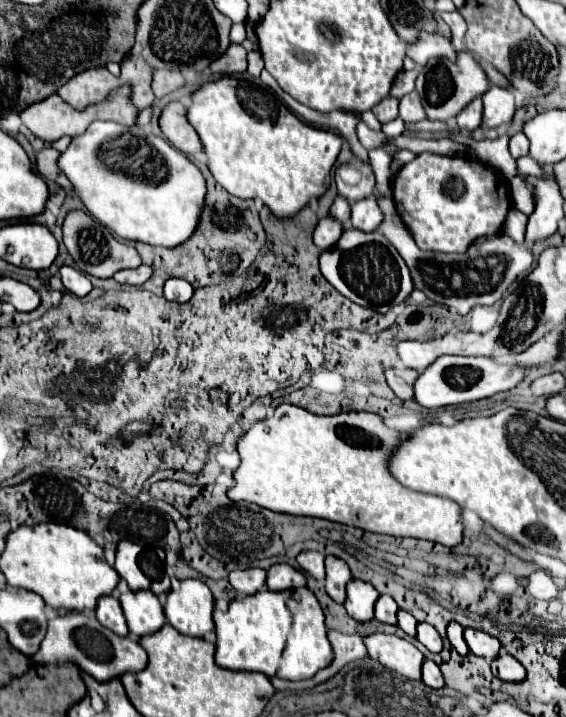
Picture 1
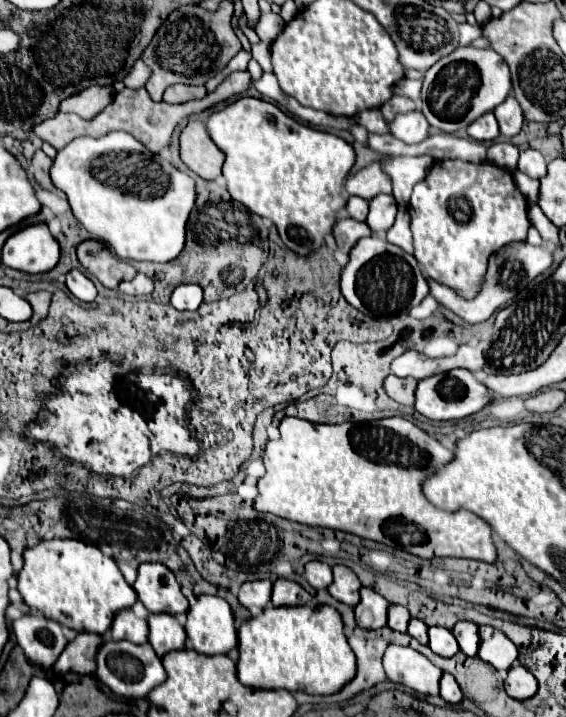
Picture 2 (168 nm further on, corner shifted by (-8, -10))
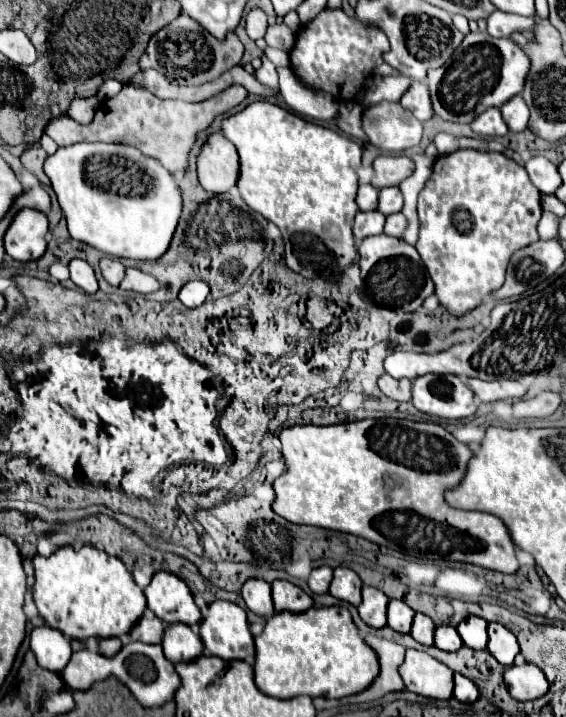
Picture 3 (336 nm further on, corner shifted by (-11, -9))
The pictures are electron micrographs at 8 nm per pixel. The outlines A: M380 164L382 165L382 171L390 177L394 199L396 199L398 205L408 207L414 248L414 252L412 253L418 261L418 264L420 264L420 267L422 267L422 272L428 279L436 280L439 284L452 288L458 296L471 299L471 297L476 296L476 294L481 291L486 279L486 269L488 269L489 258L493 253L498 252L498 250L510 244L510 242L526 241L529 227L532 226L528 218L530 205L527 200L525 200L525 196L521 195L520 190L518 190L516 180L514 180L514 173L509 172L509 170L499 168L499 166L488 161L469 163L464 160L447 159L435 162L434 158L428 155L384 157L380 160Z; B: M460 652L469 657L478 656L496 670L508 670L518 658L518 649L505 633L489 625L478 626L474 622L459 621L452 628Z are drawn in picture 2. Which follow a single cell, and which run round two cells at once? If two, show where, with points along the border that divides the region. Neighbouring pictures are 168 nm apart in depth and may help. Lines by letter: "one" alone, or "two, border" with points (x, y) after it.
A: two, border (435, 162), (424, 177), (413, 186), (408, 206)
B: two, border (479, 626), (479, 641), (478, 655)

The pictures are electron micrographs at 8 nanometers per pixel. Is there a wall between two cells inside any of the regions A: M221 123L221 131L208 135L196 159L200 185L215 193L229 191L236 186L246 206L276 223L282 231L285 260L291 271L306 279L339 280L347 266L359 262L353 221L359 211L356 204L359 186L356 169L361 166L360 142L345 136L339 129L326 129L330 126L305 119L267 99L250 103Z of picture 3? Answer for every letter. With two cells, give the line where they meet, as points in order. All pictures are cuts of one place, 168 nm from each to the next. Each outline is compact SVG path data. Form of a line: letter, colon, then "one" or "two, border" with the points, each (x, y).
A: two, border (221, 131), (237, 152), (238, 173), (235, 185)

